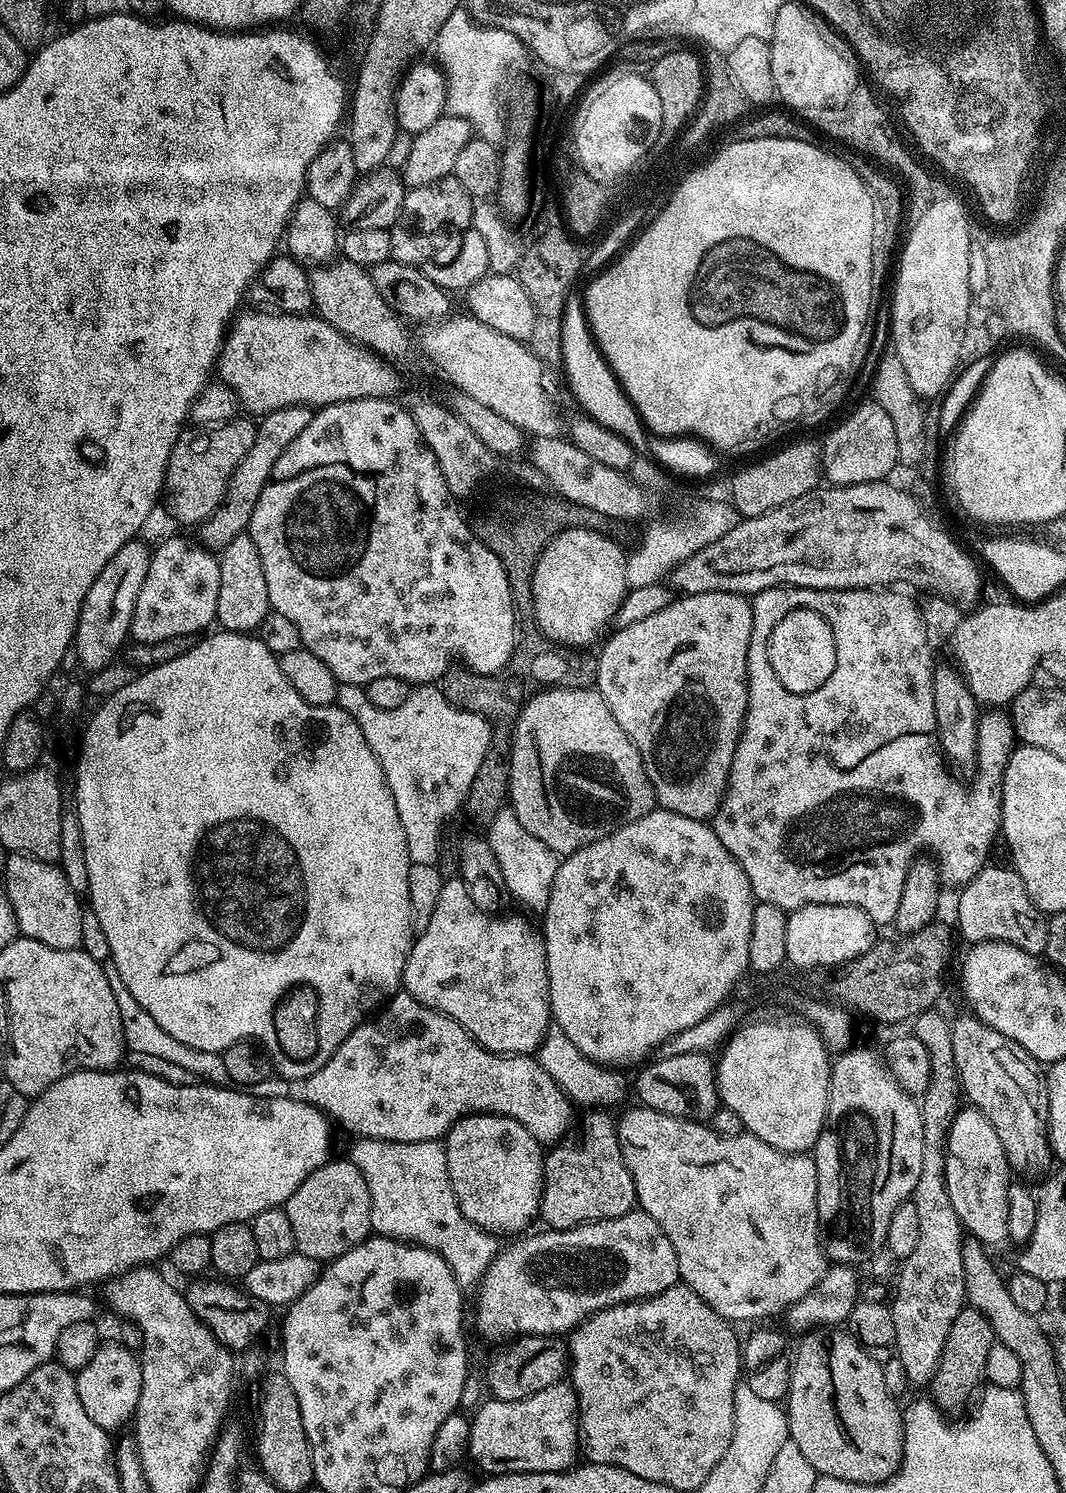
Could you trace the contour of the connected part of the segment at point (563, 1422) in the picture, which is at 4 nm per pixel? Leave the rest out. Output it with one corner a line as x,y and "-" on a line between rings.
561,1382
554,1386
546,1386
546,1390
538,1390
521,1400
488,1398
488,1401
477,1410
476,1417
474,1415
471,1417
468,1429
467,1459
469,1461
473,1460
488,1476
501,1476
507,1472
566,1472
577,1463
576,1456
578,1460
578,1417
576,1415
576,1394
572,1390
571,1383

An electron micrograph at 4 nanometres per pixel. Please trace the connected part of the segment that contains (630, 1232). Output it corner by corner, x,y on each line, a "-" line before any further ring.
633,1210
622,1214
618,1218
599,1220
593,1224
580,1224
577,1228
543,1231
538,1233
537,1236
524,1234
519,1238
513,1239
516,1241
505,1252
504,1249
497,1251
496,1257
492,1260
492,1265
486,1270
484,1279
478,1286
478,1293
480,1292
480,1328
486,1335
512,1338
517,1334
550,1337
555,1337
557,1334
560,1334
556,1332
568,1334
571,1333
576,1325
584,1321
587,1316
593,1316
593,1314
600,1312
603,1308
609,1308
615,1304
626,1304
630,1300
639,1300
645,1296
653,1296
670,1286
674,1286
680,1280
678,1258
674,1254
674,1246
670,1246
670,1238
666,1238
662,1226
658,1226
658,1222
654,1222
654,1218
650,1218
650,1214
646,1214
645,1212

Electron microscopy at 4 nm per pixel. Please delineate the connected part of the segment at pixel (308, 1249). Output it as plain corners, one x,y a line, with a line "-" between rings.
332,1158
322,1167
315,1168
304,1179
302,1186
298,1186
294,1194
290,1194
290,1198
282,1207
286,1218
290,1218
290,1226
294,1229
296,1251
306,1258
314,1258
317,1262
338,1259
342,1254
346,1254
346,1250
367,1240
372,1232
372,1195
366,1186
366,1178
362,1178
358,1166
354,1166
348,1158

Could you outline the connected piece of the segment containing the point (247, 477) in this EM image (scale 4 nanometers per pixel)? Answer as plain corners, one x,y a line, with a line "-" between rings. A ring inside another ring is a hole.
290,406
259,417
254,434
254,446
250,446
246,458
238,466
236,475
232,477
224,503
220,505
216,515
199,525
198,532
204,535
203,543
209,549
222,550
233,538
241,535
247,529
250,518
254,514
254,506
258,506
258,498
262,494
262,490
272,479
274,462
278,462
278,458
282,458
286,446
290,446
290,442
294,442
294,438
298,434
302,434
302,430
306,430
313,415
311,407

